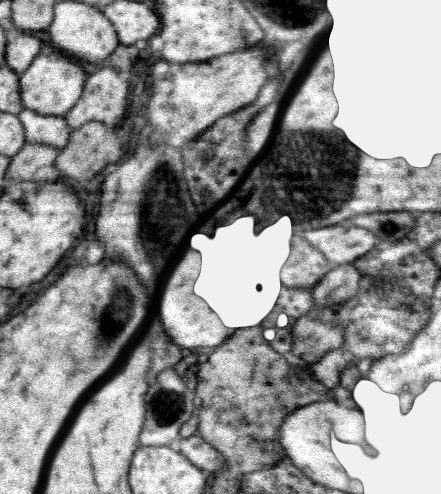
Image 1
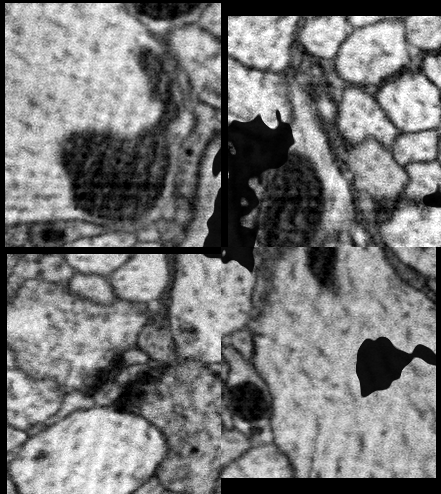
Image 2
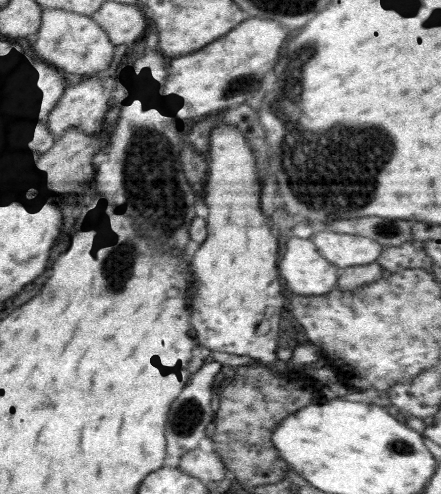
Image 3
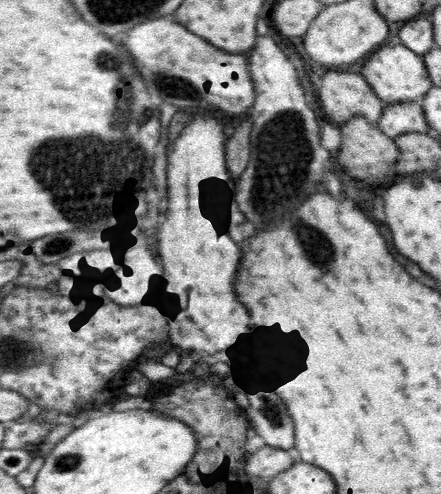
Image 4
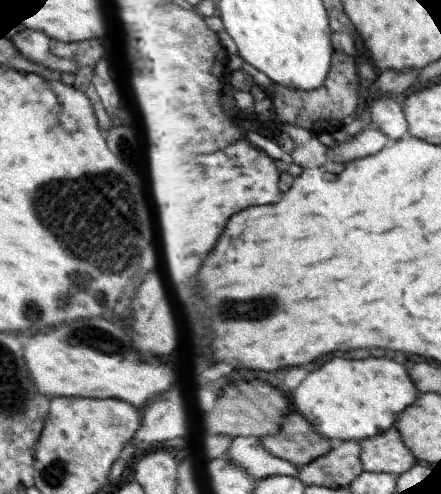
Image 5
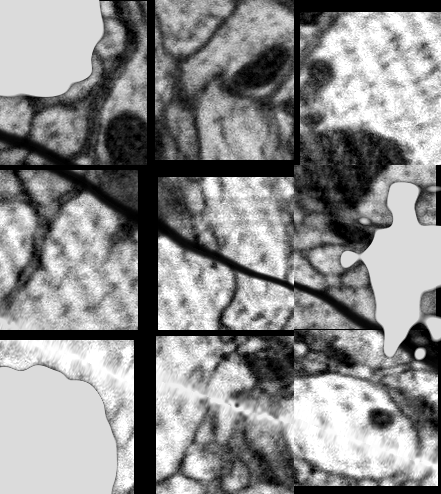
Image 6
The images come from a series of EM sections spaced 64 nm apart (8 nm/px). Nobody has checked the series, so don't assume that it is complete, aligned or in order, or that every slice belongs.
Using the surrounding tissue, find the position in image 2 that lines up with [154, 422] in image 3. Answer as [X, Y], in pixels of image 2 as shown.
[281, 406]

